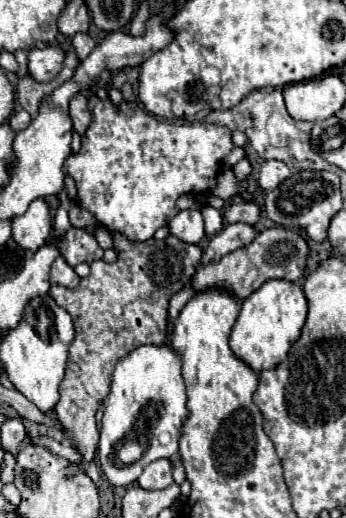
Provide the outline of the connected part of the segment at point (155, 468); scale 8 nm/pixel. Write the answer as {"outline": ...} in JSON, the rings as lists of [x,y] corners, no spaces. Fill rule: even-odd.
{"outline":[[[156,460],[152,464],[148,464],[142,472],[142,476],[138,478],[138,484],[144,490],[160,490],[170,486],[172,480],[172,464],[170,460]]]}

